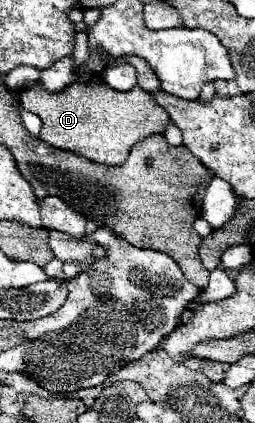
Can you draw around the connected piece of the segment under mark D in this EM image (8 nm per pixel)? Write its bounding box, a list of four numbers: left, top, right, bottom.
[21,74,169,166]

